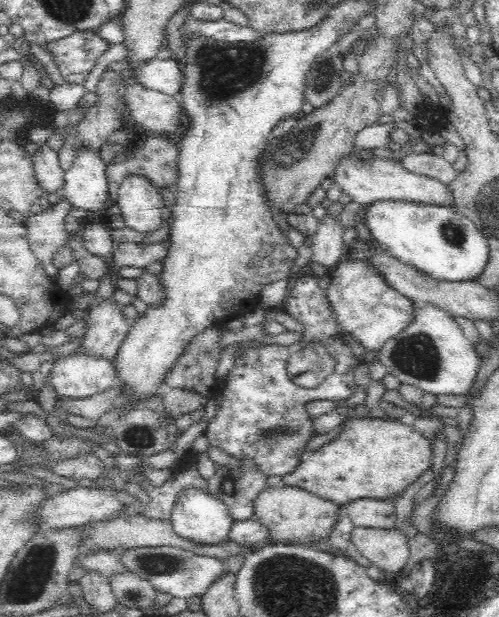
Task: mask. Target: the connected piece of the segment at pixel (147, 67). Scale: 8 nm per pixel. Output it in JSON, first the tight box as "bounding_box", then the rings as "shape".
{"bounding_box":[133,58,183,98],"shape":[[[152,58],[133,69],[134,78],[146,89],[179,98],[183,85],[181,62],[174,59]]]}

